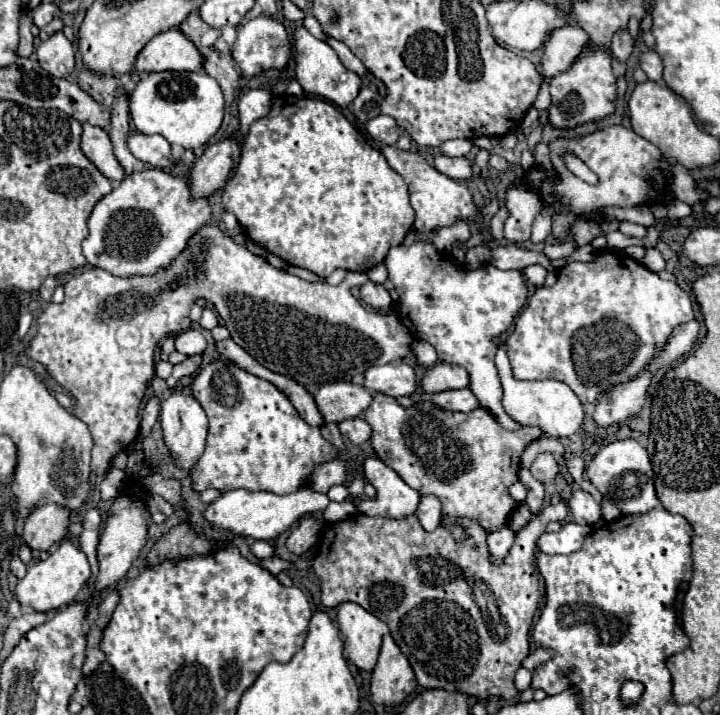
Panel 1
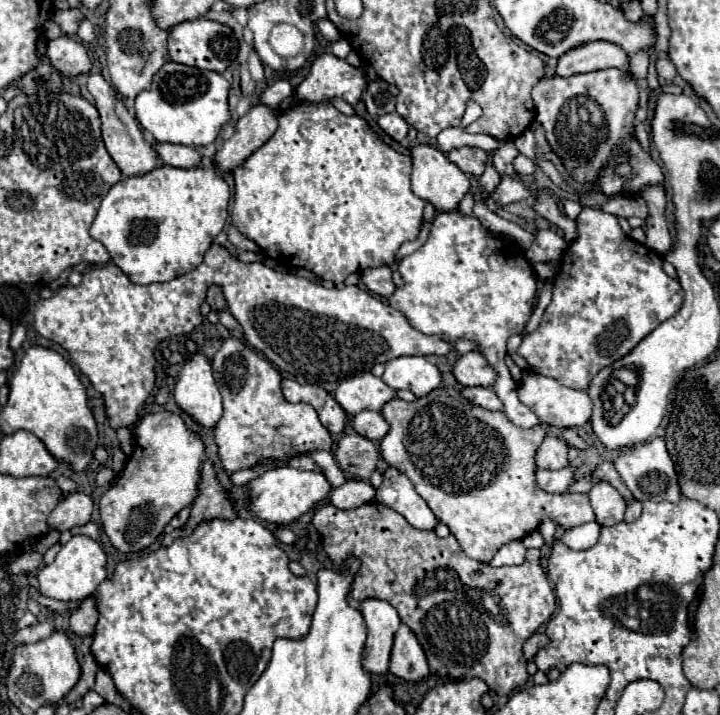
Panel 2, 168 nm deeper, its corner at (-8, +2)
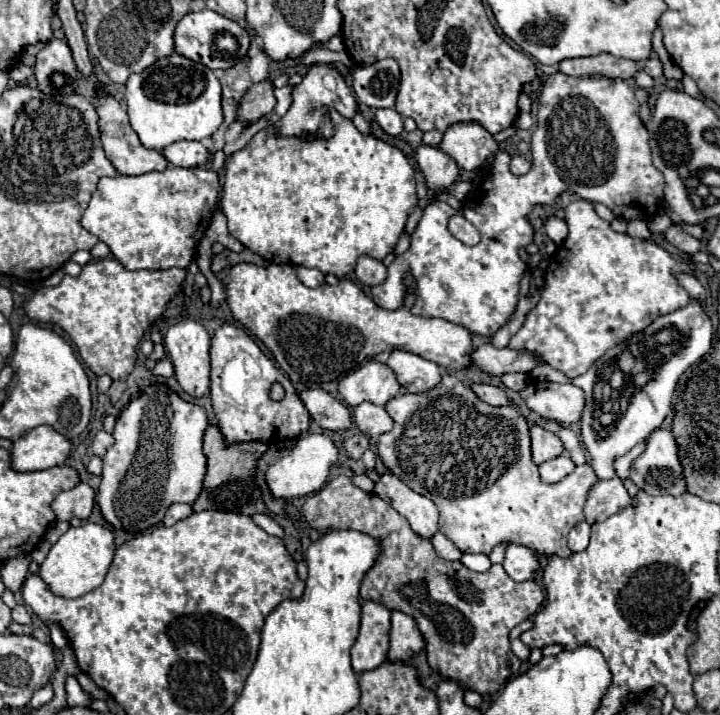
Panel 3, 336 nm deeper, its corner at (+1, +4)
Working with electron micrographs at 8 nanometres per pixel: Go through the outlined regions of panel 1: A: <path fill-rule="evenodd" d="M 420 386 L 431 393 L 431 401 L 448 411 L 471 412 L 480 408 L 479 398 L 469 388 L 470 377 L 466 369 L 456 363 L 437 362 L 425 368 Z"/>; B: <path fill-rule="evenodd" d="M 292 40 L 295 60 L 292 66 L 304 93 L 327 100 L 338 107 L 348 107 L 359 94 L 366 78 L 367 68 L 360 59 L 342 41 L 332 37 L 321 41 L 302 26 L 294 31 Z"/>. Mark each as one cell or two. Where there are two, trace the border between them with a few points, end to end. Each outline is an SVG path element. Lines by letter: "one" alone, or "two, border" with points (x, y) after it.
A: two, border (468, 388), (440, 390), (433, 394)
B: two, border (326, 41), (339, 59), (351, 71), (354, 71), (364, 79)

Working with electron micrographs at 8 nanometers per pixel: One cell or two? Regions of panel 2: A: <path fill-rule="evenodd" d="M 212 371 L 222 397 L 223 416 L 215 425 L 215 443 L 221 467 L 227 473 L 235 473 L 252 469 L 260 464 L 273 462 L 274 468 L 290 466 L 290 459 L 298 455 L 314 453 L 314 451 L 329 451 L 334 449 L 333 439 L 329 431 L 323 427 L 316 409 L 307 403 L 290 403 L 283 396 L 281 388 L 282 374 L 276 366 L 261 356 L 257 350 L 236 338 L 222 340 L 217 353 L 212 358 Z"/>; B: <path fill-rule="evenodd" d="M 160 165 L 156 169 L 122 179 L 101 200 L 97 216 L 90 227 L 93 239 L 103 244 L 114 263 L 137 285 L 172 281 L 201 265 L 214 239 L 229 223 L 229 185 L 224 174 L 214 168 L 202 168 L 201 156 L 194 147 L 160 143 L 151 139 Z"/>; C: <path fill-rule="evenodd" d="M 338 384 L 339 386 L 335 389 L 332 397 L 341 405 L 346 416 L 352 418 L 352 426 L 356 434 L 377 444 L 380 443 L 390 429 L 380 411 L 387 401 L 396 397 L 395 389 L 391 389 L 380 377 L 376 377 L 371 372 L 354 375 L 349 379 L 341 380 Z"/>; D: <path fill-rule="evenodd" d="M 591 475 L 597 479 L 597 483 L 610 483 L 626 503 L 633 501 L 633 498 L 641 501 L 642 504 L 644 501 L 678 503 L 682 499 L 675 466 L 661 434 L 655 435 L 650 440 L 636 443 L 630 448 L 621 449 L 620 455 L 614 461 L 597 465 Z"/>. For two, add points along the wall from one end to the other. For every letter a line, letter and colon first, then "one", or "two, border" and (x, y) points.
A: one
B: two, border (160, 164), (183, 168), (200, 165)
C: two, border (379, 412), (366, 409), (357, 412), (351, 417)
D: two, border (612, 461), (620, 481), (633, 497)

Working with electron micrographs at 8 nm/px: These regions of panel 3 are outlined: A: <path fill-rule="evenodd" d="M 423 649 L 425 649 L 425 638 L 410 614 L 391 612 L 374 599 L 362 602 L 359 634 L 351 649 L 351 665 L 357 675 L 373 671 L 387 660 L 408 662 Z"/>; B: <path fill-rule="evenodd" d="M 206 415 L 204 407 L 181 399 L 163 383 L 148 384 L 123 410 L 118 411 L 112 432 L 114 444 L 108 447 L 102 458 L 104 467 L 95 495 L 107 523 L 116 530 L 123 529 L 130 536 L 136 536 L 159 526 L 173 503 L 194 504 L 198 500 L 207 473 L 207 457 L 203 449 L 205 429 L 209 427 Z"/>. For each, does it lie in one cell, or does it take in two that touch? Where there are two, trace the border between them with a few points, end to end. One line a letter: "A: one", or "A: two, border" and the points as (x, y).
A: two, border (391, 612), (388, 650), (386, 653), (387, 659)
B: one

